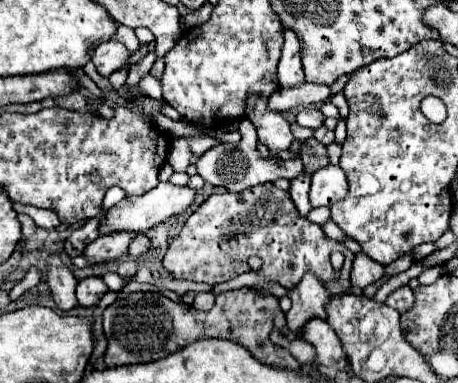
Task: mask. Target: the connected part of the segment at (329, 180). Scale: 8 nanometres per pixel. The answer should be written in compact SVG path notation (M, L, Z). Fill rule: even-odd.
M326 166L312 174L312 188L310 188L310 202L314 208L318 206L332 206L334 202L342 200L348 194L346 174L340 166Z

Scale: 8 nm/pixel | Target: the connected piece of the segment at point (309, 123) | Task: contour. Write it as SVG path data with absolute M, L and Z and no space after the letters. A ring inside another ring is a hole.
M308 106L308 108L300 110L298 116L296 116L296 124L298 124L298 126L312 128L312 130L320 128L322 122L324 122L324 114L322 114L318 108L314 108L314 106Z

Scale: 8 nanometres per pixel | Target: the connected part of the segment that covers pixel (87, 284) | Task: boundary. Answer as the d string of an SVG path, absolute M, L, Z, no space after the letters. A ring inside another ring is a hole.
M100 278L80 280L76 286L76 298L80 306L98 306L100 298L108 292L106 284Z

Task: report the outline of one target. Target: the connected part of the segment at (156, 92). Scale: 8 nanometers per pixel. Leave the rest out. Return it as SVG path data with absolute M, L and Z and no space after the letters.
M146 74L142 80L140 80L140 88L144 90L146 96L150 98L156 98L156 100L162 100L162 90L160 90L160 80L154 78L152 74Z

